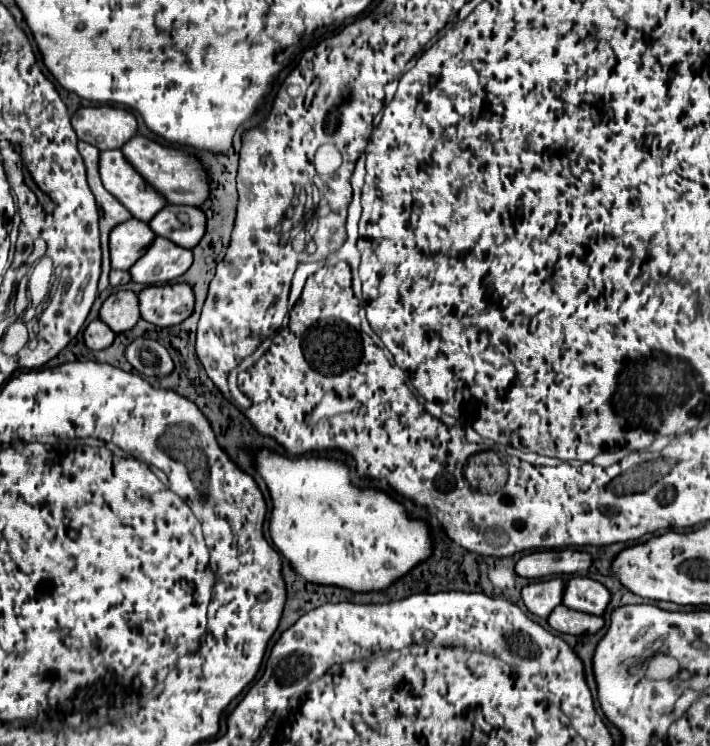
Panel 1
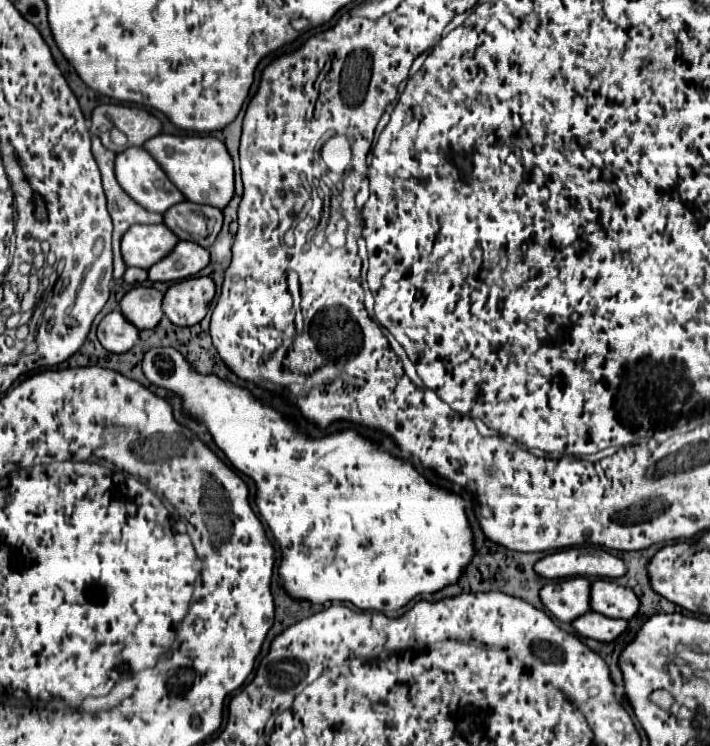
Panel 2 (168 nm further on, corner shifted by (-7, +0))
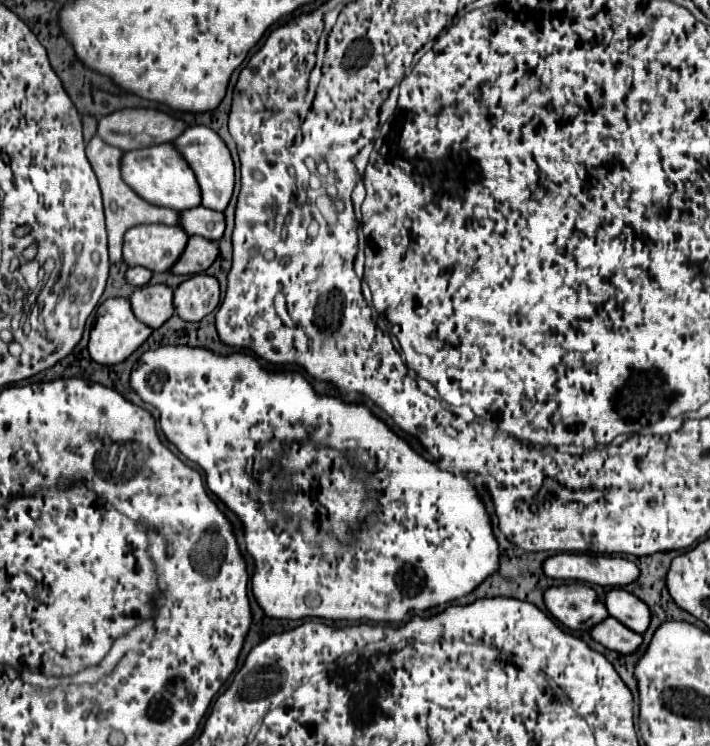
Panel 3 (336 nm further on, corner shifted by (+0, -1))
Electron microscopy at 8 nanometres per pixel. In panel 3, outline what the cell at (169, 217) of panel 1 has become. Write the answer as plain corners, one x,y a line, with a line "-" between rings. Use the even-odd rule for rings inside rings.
192,207
188,211
180,211
178,225
186,231
186,235
200,235
210,241
218,241
224,233
224,215
220,211
208,207

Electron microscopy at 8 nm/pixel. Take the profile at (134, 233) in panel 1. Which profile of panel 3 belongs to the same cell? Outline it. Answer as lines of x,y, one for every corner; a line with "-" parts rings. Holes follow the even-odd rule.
136,225
124,235
124,263
164,273
184,251
188,235
170,225

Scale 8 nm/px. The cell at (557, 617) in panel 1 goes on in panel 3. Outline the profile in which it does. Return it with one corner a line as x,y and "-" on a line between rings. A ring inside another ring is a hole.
608,617
608,619
604,619
604,623
598,623
596,627
592,627
590,635
594,641
604,645
606,649
612,649
612,651
618,651
624,655
636,651
642,643
642,635
624,627
614,617

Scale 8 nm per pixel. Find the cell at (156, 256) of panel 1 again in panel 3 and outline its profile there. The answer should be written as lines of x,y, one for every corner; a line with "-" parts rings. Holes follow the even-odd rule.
190,237
184,253
172,265
170,273
174,275
194,275
206,271
218,255
218,245
214,241
202,237

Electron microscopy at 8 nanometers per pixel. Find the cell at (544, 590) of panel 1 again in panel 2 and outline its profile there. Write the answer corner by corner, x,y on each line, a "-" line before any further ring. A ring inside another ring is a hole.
579,576
545,584
541,588
541,600
557,620
569,624
579,616
591,612
589,592
591,592
591,582

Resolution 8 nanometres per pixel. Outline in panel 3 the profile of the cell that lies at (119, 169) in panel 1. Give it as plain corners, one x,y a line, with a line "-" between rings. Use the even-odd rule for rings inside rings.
170,143
124,153
122,179
128,183
128,187
134,187
136,195
140,195
144,201
152,205
170,207
174,211
184,211
200,205
200,189
196,177
192,169
186,165
186,161
176,153
176,149
170,147

